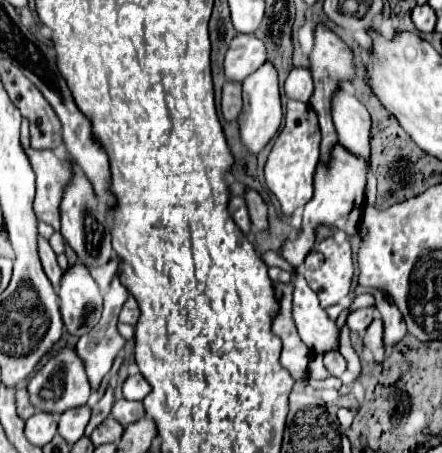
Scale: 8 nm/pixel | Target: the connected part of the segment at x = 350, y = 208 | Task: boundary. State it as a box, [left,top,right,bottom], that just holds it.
[280,144,366,266]

